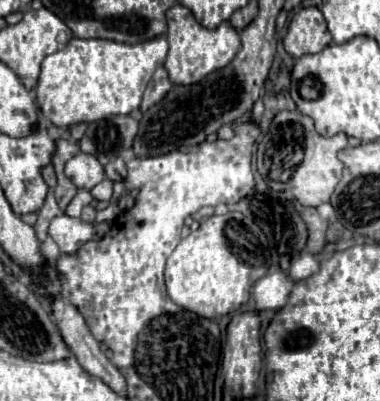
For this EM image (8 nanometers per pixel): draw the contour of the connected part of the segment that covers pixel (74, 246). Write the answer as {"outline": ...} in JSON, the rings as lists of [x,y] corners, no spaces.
{"outline":[[[60,214],[50,222],[48,236],[58,244],[60,252],[74,254],[82,244],[86,244],[94,236],[94,228],[92,224],[80,222],[80,218]]]}

